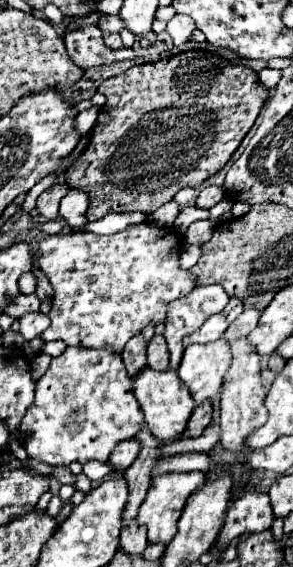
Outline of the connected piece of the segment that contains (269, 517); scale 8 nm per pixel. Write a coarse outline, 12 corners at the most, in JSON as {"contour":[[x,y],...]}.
{"contour":[[249,490],[235,498],[217,538],[223,550],[241,534],[273,522],[269,496]]}

